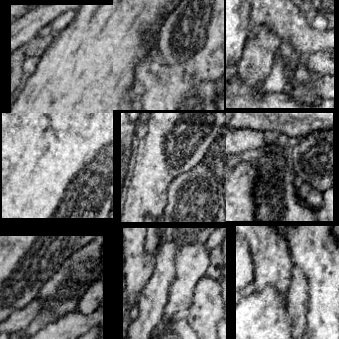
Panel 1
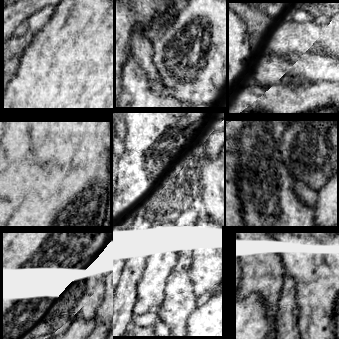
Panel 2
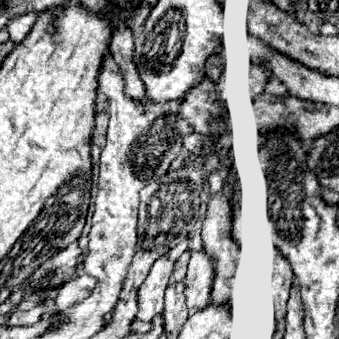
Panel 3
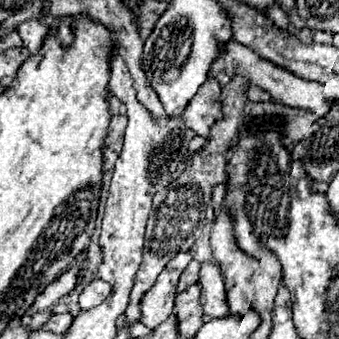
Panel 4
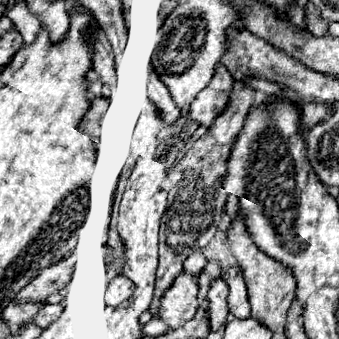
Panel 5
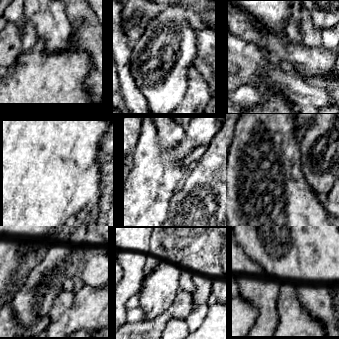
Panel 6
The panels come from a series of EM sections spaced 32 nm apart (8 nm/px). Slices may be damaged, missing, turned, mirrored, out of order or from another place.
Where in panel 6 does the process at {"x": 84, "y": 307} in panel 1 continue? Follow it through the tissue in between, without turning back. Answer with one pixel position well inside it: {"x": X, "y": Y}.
{"x": 98, "y": 272}

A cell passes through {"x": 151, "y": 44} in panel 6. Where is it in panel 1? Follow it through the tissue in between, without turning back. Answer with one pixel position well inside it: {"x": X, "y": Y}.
{"x": 210, "y": 32}

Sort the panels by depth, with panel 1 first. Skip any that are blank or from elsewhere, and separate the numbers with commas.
1, 2, 3, 4, 5, 6

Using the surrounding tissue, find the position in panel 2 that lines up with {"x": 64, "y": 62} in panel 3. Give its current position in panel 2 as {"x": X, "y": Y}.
{"x": 85, "y": 53}

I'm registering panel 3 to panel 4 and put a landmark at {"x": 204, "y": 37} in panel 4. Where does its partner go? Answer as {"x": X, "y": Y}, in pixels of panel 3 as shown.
{"x": 196, "y": 31}

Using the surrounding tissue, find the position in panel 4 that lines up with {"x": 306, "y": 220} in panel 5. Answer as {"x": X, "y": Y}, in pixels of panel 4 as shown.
{"x": 299, "y": 214}

